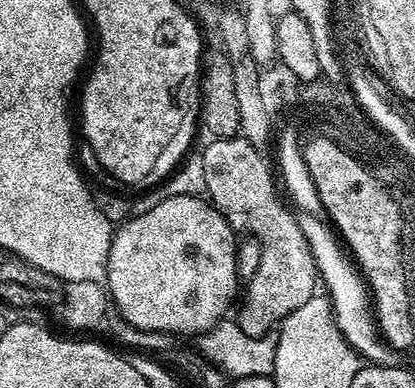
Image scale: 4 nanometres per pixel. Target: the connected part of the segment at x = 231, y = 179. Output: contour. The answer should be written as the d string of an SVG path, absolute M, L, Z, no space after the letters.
M243 137L232 139L213 139L209 141L205 149L200 152L203 161L204 176L206 177L206 189L208 202L216 207L217 212L227 222L240 225L246 223L249 226L248 234L259 241L261 256L259 257L259 269L255 277L247 280L246 289L243 291L243 298L240 300L241 312L235 315L235 322L248 335L267 335L274 329L280 327L284 319L301 305L315 295L319 287L319 276L317 273L317 262L313 259L311 249L301 232L301 225L298 216L292 215L285 208L283 200L277 196L277 187L273 184L273 175L265 164L262 152L252 147Z

